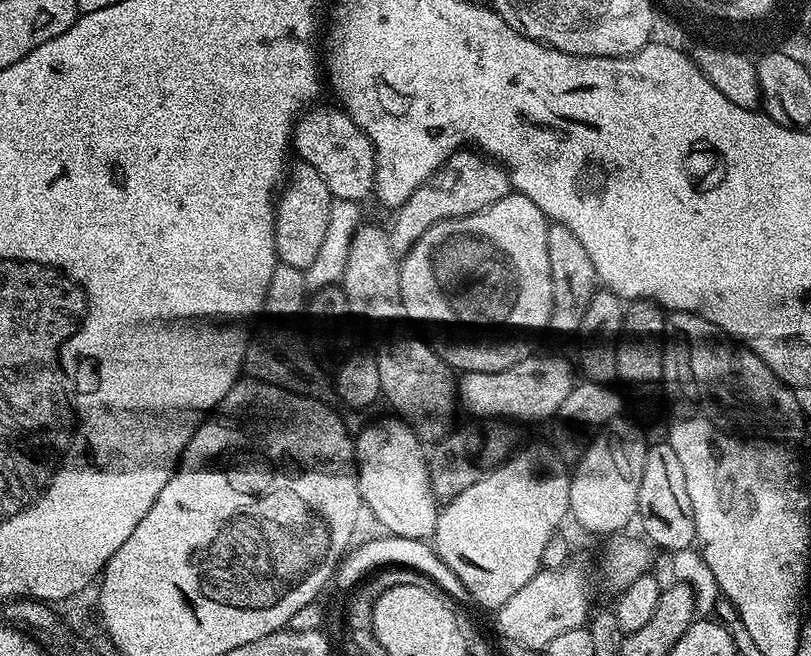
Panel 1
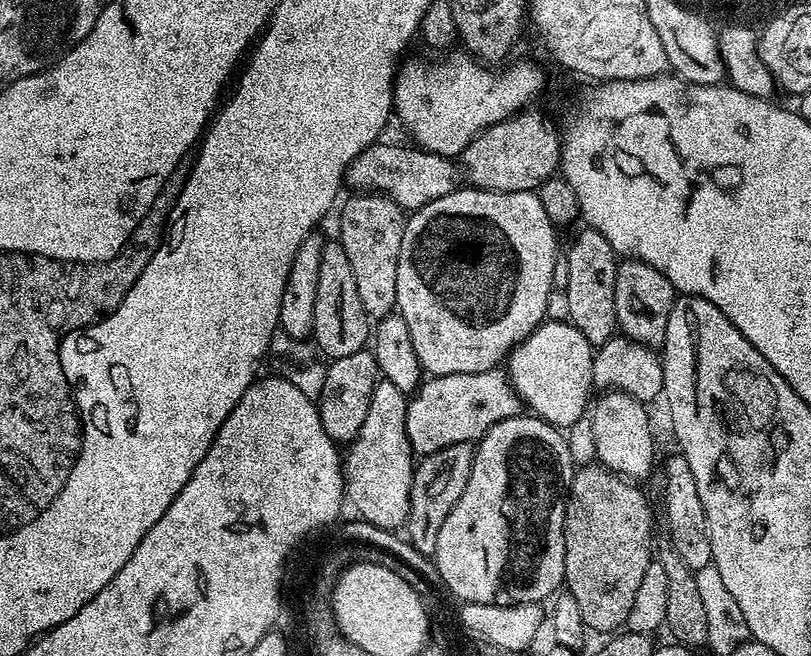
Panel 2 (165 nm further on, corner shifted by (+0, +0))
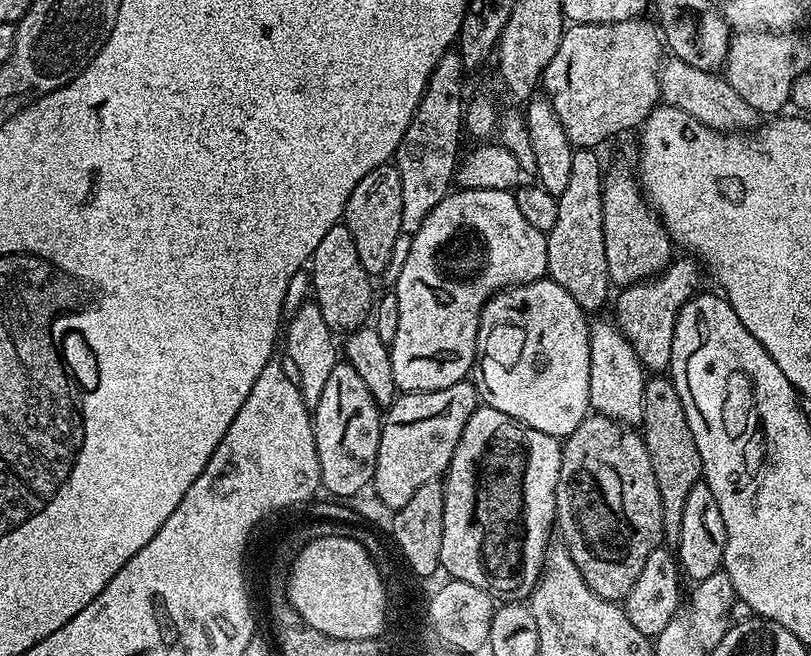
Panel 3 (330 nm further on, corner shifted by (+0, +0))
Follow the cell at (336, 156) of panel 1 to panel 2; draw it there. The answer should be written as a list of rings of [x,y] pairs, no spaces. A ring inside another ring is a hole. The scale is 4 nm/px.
[[[380,140],[371,144],[351,163],[345,172],[345,181],[350,188],[352,186],[358,192],[385,194],[398,202],[404,211],[413,212],[428,205],[435,198],[444,197],[459,185],[457,165],[449,157],[386,141]]]

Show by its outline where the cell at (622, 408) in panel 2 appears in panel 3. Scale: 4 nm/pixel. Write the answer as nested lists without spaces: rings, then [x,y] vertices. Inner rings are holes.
[[[611,319],[600,320],[591,325],[590,338],[590,398],[588,407],[593,413],[617,420],[629,426],[642,425],[642,398],[646,369],[640,363],[634,346],[626,342],[620,328]]]

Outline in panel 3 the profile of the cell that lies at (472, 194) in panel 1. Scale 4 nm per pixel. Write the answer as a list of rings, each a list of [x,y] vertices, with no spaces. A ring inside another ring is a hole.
[[[633,18],[613,24],[569,23],[565,27],[558,50],[554,50],[554,58],[550,58],[544,71],[542,88],[548,91],[545,92],[546,98],[552,104],[554,114],[558,114],[566,130],[566,138],[577,149],[596,150],[603,140],[619,132],[639,129],[661,103],[660,76],[666,44],[657,25],[649,20]]]

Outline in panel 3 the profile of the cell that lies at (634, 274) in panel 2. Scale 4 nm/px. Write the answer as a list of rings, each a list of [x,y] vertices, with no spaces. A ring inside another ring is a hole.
[[[616,160],[607,165],[602,194],[602,234],[606,238],[606,270],[613,285],[629,286],[660,275],[674,259],[674,245],[655,208],[644,198],[634,164]]]

